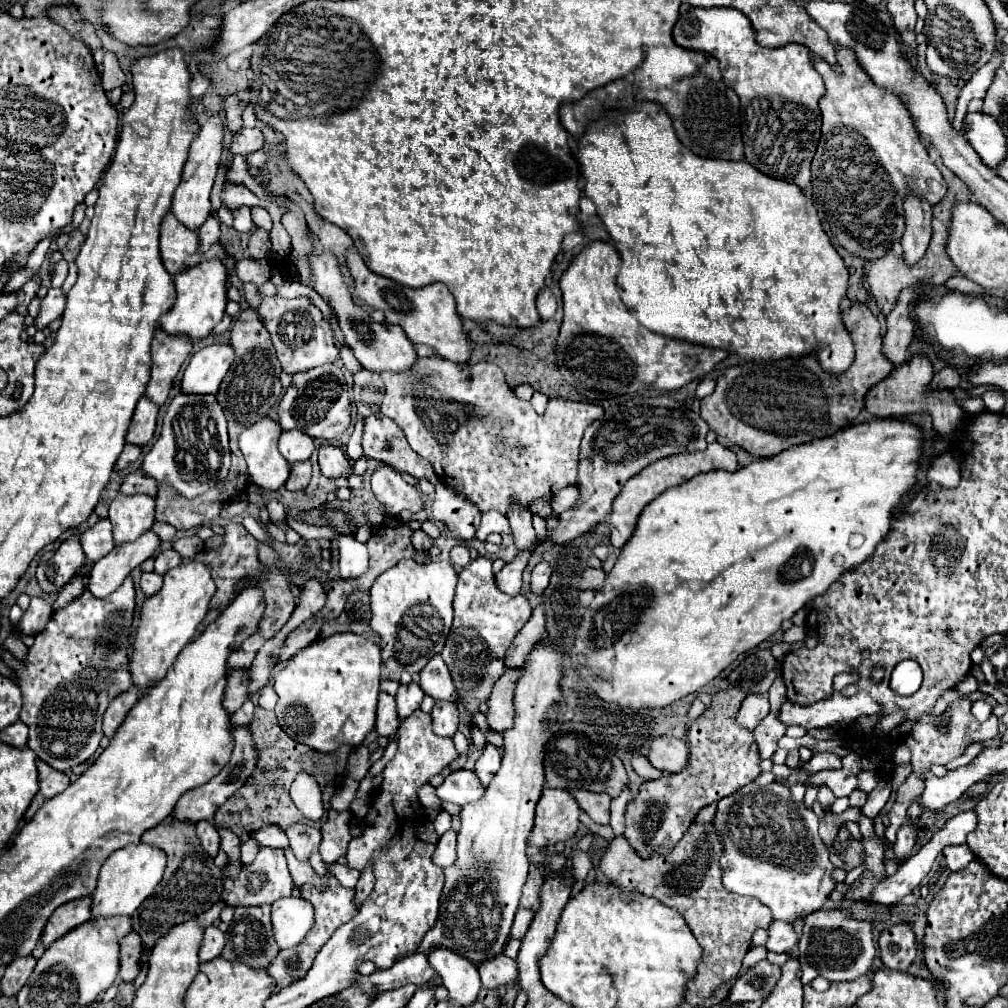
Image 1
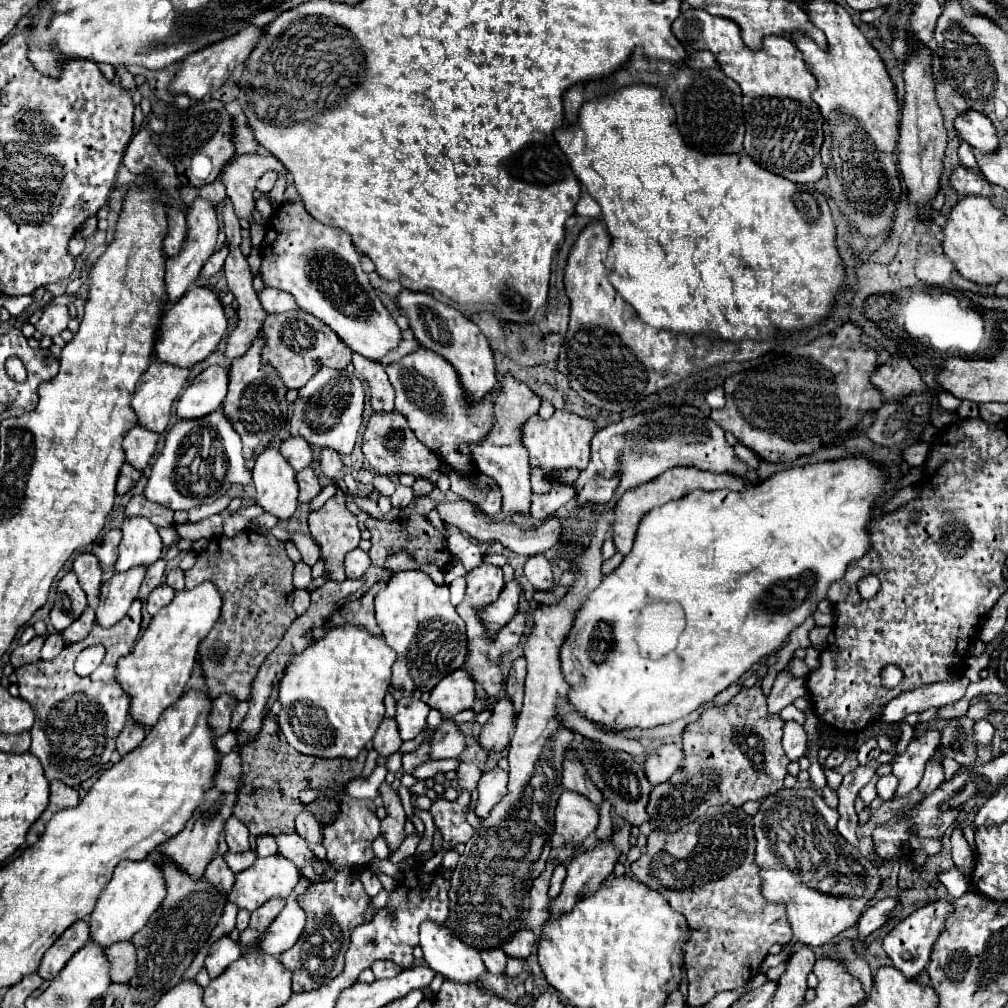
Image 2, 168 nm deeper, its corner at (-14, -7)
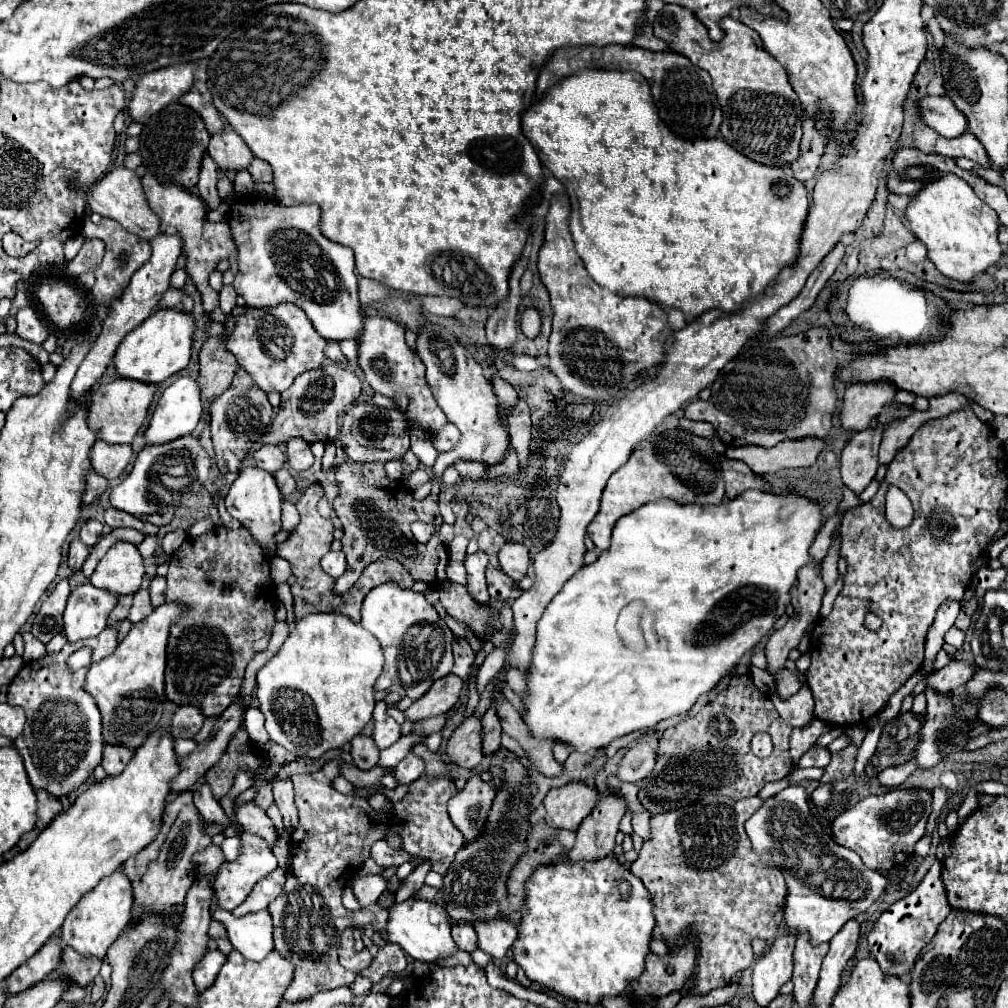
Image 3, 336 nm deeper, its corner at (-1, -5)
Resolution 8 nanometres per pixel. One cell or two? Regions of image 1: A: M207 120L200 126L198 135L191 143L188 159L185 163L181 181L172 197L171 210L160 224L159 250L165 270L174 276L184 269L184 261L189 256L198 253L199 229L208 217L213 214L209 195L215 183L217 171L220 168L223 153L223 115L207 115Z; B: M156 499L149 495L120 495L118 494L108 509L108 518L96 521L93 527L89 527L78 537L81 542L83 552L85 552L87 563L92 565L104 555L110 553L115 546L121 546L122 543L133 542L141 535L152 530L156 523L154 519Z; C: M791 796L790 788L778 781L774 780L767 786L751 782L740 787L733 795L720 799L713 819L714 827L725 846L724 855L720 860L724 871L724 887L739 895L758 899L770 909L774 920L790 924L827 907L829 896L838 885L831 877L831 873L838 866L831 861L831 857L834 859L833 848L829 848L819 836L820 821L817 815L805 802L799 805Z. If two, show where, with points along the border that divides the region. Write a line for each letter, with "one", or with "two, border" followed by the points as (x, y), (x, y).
A: two, border (170, 212), (184, 226), (197, 232)
B: two, border (108, 517), (111, 523), (112, 539), (116, 545)
C: one

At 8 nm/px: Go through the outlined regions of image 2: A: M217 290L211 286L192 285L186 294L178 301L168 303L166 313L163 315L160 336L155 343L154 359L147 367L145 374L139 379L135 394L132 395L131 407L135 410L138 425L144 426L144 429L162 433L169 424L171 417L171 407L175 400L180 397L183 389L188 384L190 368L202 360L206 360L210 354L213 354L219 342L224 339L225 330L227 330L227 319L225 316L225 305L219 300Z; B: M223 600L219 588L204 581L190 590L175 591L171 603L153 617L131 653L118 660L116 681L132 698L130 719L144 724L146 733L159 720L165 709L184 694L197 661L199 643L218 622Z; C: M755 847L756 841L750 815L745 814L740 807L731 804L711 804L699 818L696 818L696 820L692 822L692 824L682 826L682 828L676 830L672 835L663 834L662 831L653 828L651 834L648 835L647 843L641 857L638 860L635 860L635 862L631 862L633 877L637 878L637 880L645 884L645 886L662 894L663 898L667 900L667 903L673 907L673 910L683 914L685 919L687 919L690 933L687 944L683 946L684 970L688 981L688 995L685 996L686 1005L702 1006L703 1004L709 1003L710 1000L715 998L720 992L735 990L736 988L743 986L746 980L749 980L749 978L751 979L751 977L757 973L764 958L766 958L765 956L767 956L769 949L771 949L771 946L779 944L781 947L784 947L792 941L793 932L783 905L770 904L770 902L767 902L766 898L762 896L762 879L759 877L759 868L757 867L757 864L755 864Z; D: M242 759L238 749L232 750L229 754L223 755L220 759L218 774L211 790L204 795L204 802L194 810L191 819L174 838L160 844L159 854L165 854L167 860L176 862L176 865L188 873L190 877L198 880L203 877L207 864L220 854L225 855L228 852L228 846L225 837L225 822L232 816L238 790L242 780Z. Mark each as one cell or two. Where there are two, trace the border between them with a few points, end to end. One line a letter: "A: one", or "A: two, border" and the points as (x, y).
A: two, border (155, 358), (172, 364), (189, 368)
B: one
C: one
D: one

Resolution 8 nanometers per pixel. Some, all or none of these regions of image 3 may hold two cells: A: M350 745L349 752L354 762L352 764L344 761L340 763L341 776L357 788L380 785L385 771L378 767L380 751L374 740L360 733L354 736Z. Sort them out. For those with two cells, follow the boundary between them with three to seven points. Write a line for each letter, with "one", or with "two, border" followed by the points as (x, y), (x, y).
A: two, border (352, 764), (365, 770), (374, 766), (377, 767)

